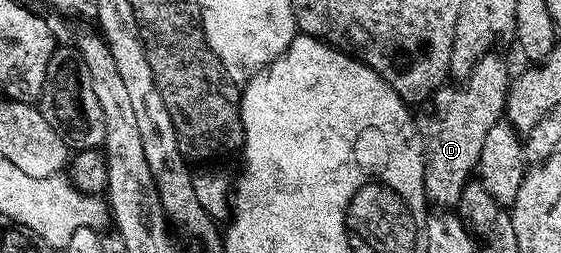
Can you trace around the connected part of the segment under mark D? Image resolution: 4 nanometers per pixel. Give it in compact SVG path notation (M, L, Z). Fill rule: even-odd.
M497 53L486 54L474 69L467 74L463 84L443 85L432 96L435 106L416 118L418 137L426 156L424 188L427 199L438 206L457 207L466 183L471 181L472 173L478 165L478 157L484 148L488 128L492 128L503 117L506 96L512 81L507 62ZM444 106L476 106L476 110L457 111Z

